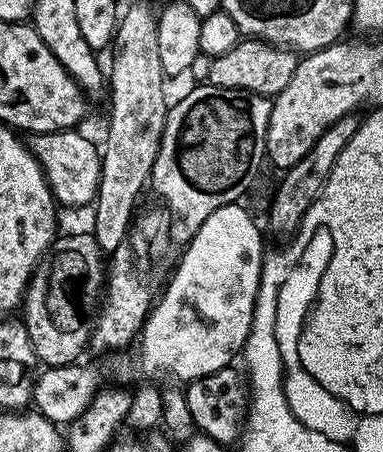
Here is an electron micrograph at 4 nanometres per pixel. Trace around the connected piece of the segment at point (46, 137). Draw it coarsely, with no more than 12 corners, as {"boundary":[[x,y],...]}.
{"boundary":[[79,130],[25,143],[60,205],[94,205],[100,149]]}

